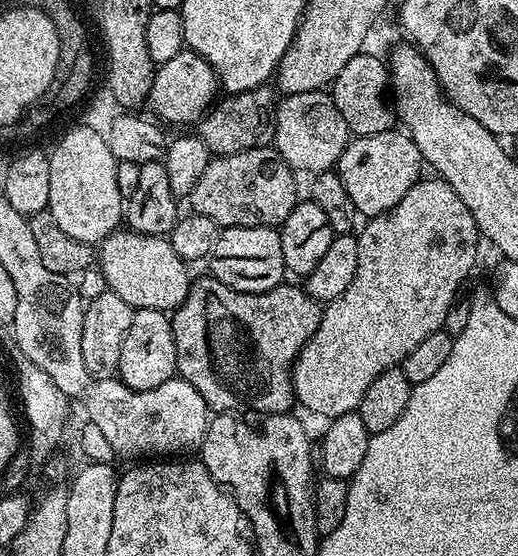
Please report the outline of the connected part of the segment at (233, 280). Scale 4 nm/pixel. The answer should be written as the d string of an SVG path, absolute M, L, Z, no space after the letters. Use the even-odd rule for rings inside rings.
M225 227L206 260L211 278L222 281L235 291L262 293L272 291L285 282L286 268L282 257L280 232L275 227Z

